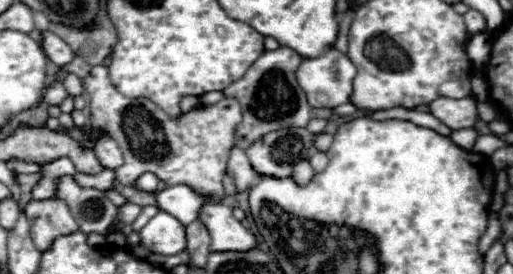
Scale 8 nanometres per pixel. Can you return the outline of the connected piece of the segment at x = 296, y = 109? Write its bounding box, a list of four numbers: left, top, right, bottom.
[224,47,312,149]

